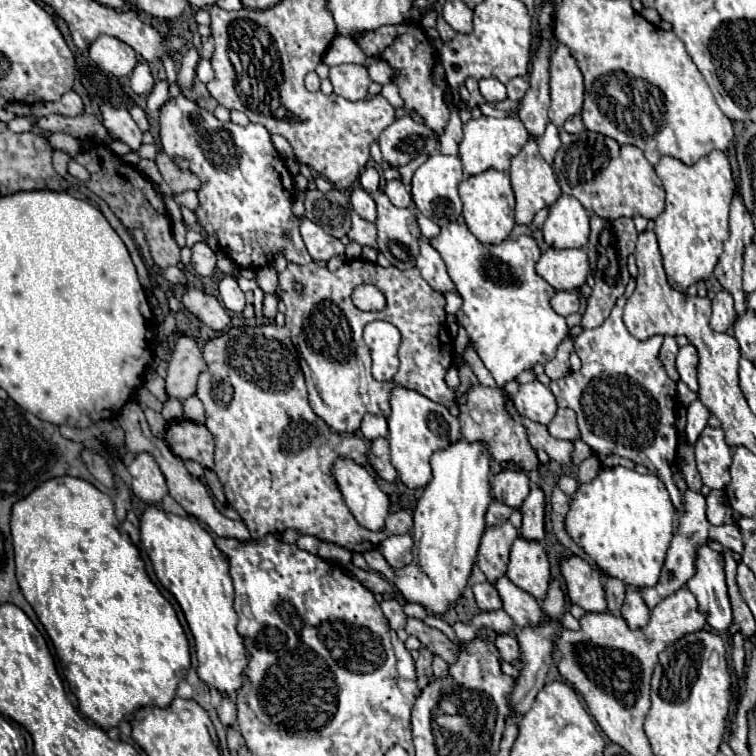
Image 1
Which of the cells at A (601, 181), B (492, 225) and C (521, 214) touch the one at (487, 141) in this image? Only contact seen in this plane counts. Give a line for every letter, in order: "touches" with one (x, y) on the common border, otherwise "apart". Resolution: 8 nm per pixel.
A: apart
B: touches (486, 170)
C: touches (516, 154)

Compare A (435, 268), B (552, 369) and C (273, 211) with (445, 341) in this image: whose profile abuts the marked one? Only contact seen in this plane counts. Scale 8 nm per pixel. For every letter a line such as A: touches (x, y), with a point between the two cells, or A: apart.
A: touches (428, 282)
B: apart
C: touches (299, 263)

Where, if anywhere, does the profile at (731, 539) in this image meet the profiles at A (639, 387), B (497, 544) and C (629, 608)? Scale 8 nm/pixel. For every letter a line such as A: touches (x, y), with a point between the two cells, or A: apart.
A: touches (679, 488)
B: apart
C: touches (644, 600)

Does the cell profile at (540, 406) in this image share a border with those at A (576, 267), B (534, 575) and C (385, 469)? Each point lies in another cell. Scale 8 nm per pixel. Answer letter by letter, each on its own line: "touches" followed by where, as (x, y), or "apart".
A: apart
B: apart
C: apart

